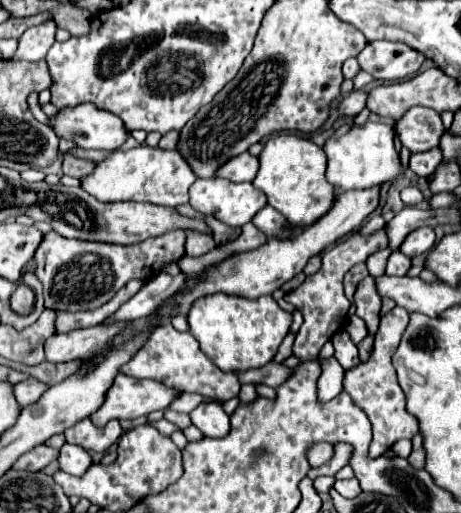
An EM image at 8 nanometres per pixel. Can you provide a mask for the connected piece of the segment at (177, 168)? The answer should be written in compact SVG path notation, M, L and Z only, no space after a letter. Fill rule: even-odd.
M138 145L128 151L114 151L90 175L80 179L80 187L104 203L116 201L144 201L152 205L178 207L188 203L188 189L196 175L178 151L162 151L158 147Z

